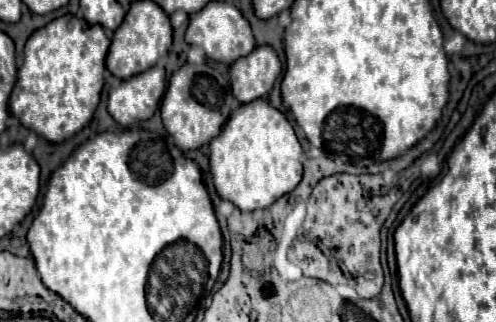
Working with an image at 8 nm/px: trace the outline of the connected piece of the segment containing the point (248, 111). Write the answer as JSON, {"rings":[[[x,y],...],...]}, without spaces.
{"rings":[[[267,99],[239,105],[227,119],[221,133],[209,143],[211,175],[221,199],[235,203],[241,211],[255,211],[273,205],[281,195],[301,181],[303,149],[287,117],[269,105]]]}

